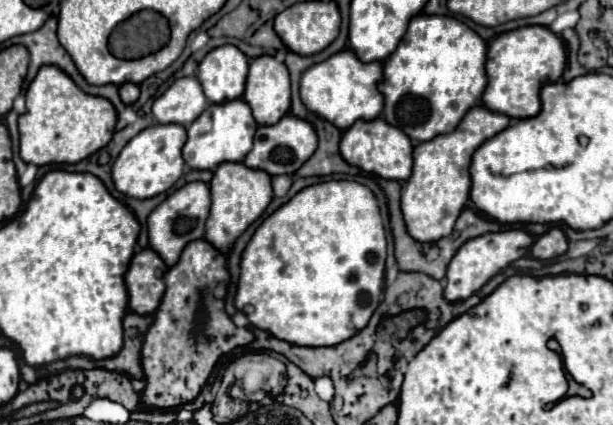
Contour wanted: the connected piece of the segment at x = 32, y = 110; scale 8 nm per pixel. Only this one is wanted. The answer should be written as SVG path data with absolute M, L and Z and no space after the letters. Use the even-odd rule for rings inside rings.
M45 65L45 69L37 73L27 89L25 99L27 111L19 115L21 159L25 163L77 163L111 141L117 121L117 111L111 101L81 93L81 89L73 85L73 79L65 77L61 69L53 69L53 65Z

